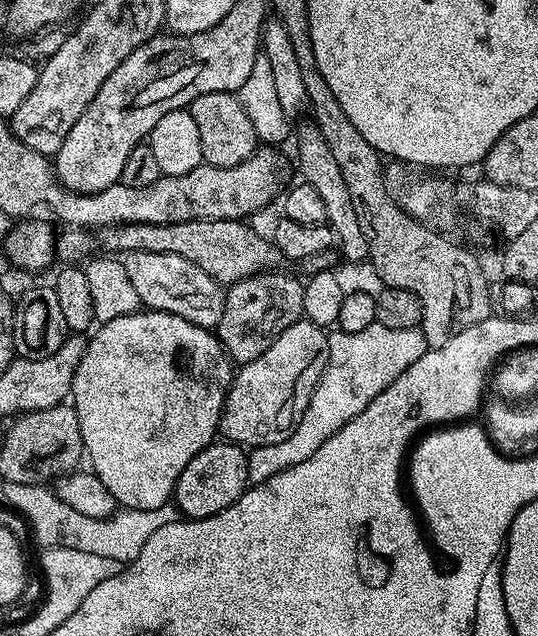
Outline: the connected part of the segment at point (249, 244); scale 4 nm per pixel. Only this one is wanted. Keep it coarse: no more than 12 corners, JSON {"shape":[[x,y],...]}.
{"shape":[[244,220],[127,223],[102,250],[183,255],[222,287],[282,264]]}

